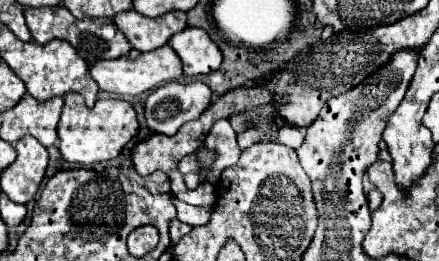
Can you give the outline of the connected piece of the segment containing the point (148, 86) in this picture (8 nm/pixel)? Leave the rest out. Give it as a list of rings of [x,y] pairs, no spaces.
[[[161,46],[161,48],[151,50],[151,52],[137,52],[137,50],[133,50],[133,54],[121,56],[117,60],[99,60],[91,68],[91,76],[97,82],[97,86],[101,90],[105,90],[105,92],[137,96],[137,94],[155,90],[161,82],[179,80],[183,76],[183,70],[181,70],[181,60],[171,50],[171,46]]]

